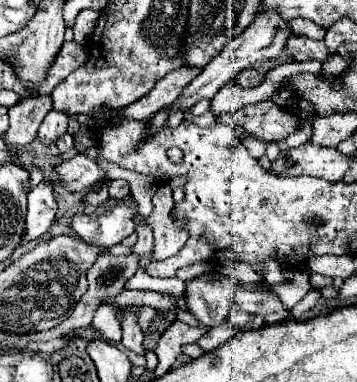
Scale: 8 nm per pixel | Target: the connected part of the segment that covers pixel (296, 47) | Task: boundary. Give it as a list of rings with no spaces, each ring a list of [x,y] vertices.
[[[294,35],[294,39],[286,43],[286,53],[294,55],[296,61],[322,61],[324,63],[328,57],[332,57],[332,51],[326,47],[324,41],[314,41],[300,35]]]

